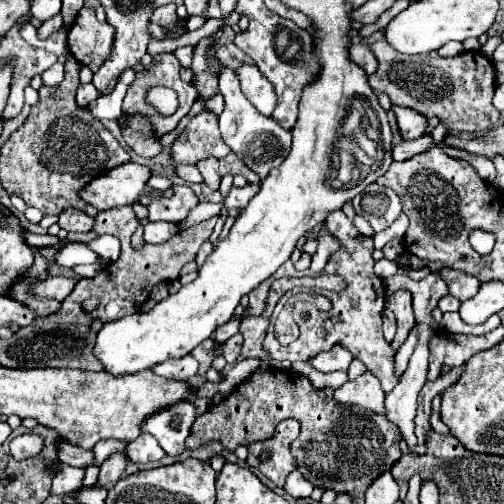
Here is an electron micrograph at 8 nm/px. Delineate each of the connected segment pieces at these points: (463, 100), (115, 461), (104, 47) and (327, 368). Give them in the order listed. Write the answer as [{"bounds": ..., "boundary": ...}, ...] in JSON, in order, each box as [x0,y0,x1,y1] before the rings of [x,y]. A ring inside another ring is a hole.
[{"bounds":[368,40,500,132],"boundary":[[[386,40],[374,42],[370,50],[376,54],[378,60],[378,70],[368,78],[368,84],[372,84],[374,92],[384,92],[390,96],[390,102],[394,106],[402,108],[412,108],[426,118],[438,118],[440,122],[446,124],[448,132],[484,132],[496,126],[500,112],[492,106],[492,96],[494,96],[494,68],[492,62],[482,56],[480,52],[464,52],[454,58],[442,58],[438,52],[430,54],[416,54],[416,56],[406,56],[396,52]]]},{"bounds":[96,452,128,488],"boundary":[[[118,452],[118,454],[110,456],[108,460],[104,460],[102,466],[100,466],[100,474],[98,474],[98,484],[96,486],[112,488],[120,480],[120,476],[122,476],[122,472],[126,468],[126,462],[128,460],[126,460],[124,452]]]},{"bounds":[68,8,114,72],"boundary":[[[82,8],[68,32],[68,48],[72,56],[92,72],[96,72],[110,54],[112,40],[114,28],[106,22],[98,22],[92,8]]]},{"bounds":[312,346,354,372],"boundary":[[[340,346],[328,350],[328,352],[322,352],[318,354],[314,360],[312,360],[312,366],[318,370],[318,372],[336,372],[336,370],[348,370],[350,362],[354,358]]]}]

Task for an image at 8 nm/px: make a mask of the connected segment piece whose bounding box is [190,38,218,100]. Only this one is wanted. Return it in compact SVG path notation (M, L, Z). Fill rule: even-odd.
M202 38L194 50L194 60L190 64L190 70L194 72L194 80L196 80L198 98L204 98L204 100L218 94L218 76L208 68L204 58L208 46L210 46L210 38Z

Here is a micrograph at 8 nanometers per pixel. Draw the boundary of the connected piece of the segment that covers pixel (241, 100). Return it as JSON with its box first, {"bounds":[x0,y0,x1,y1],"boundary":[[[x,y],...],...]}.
{"bounds":[218,68,290,180],"boundary":[[[226,68],[220,72],[220,94],[224,96],[224,112],[218,116],[218,128],[222,134],[224,144],[244,160],[244,164],[254,170],[260,180],[268,176],[268,172],[284,162],[284,156],[290,152],[290,130],[284,130],[280,124],[276,124],[272,118],[262,116],[240,92],[240,82],[234,74],[234,70]]]}

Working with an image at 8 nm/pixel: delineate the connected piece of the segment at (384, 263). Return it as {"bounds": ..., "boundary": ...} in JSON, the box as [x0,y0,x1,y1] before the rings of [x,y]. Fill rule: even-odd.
{"bounds":[374,258,397,279],"boundary":[[[383,258],[375,263],[374,271],[380,278],[385,279],[395,275],[397,268],[396,262]]]}

